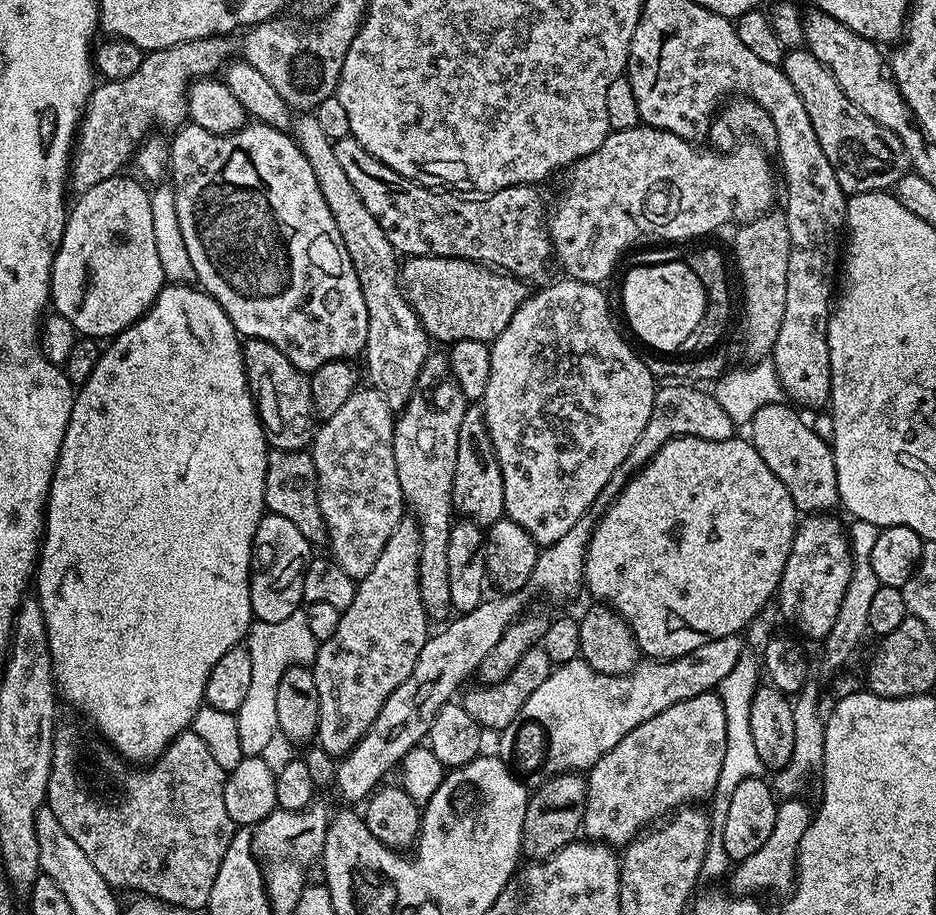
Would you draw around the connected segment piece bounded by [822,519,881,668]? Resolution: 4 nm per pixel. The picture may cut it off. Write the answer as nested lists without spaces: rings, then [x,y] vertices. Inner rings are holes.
[[[855,519],[852,524],[848,528],[853,556],[850,585],[848,585],[846,595],[842,600],[842,606],[839,607],[838,617],[835,619],[834,626],[831,628],[830,634],[822,642],[824,658],[832,668],[842,665],[859,644],[862,634],[865,635],[867,633],[867,613],[871,607],[871,599],[874,598],[875,591],[881,585],[871,564],[872,549],[876,543],[876,538],[880,534],[880,530],[876,525],[865,520]]]

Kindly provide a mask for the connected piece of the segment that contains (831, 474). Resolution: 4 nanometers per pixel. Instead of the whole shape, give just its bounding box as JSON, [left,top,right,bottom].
[750,402,840,514]

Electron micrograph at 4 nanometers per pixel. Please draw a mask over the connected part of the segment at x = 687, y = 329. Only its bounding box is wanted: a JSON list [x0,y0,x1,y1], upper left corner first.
[624,259,705,354]

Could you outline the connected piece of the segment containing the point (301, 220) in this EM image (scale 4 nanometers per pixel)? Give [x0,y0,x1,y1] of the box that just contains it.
[170,122,366,374]

